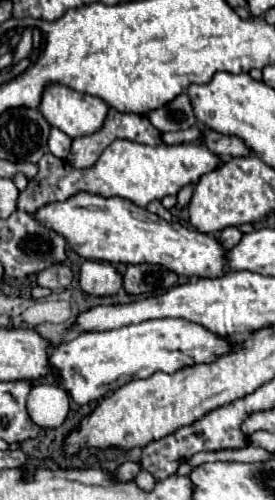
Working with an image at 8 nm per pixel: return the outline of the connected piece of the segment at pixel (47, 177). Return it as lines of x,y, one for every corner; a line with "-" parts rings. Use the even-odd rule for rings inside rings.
114,140
98,158
96,166
88,170
76,170
68,162
46,154
40,160
40,172
28,182
28,188
20,192
18,210
36,214
44,204
64,202
76,192
92,192
100,196
120,196
132,200
136,206
146,208
152,200
162,200
164,196
176,196
180,188
188,184
198,184
200,176
220,168
224,160
214,152
208,152
204,144
178,144
178,146
146,146
130,140

